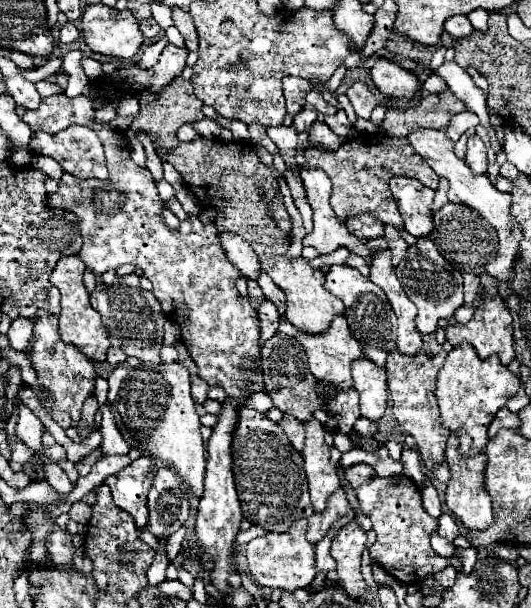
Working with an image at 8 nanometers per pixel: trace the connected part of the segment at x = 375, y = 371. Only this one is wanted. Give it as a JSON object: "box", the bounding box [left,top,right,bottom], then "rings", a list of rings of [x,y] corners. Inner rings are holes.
{"box":[352,357,388,421],"rings":[[[362,357],[352,363],[352,379],[354,389],[360,393],[362,417],[378,421],[384,415],[388,403],[386,371],[368,357]]]}

